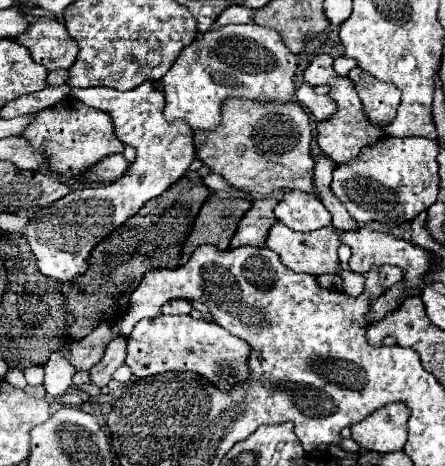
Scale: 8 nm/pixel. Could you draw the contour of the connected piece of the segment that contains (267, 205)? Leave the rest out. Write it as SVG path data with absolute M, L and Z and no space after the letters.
M276 198L256 200L240 220L230 246L264 246L270 228L278 222L274 214L274 204L278 204Z

